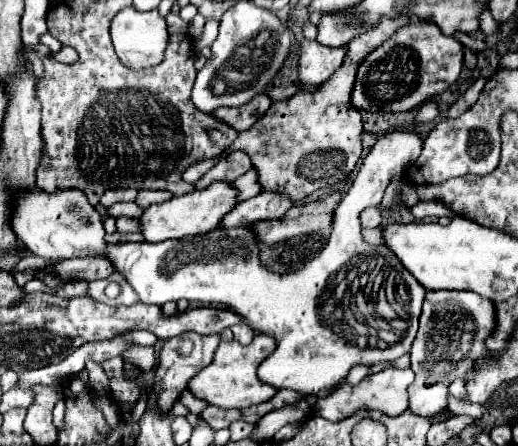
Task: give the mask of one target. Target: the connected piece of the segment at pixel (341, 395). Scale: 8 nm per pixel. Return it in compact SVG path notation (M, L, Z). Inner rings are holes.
M386 367L374 375L364 377L358 385L340 383L328 397L318 397L318 401L312 405L312 411L328 421L342 421L350 415L354 415L360 409L376 409L388 417L398 417L408 409L408 385L414 381L412 369L396 369Z

